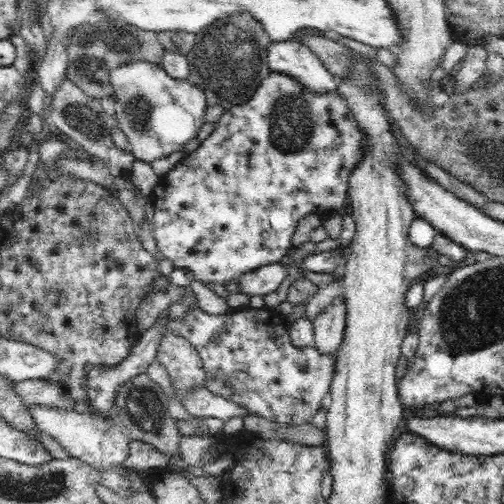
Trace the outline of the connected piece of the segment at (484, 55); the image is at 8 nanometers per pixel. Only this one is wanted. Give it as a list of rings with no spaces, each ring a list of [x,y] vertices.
[[[480,44],[467,50],[455,70],[455,91],[465,91],[478,84],[487,69],[488,56],[489,52]]]

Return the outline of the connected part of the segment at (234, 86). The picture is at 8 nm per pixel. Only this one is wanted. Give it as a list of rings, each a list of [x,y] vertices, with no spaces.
[[[236,9],[220,17],[218,24],[201,28],[198,36],[202,40],[195,40],[194,48],[185,55],[189,62],[187,78],[206,91],[210,105],[219,104],[226,109],[250,98],[259,82],[271,73],[267,61],[272,44],[270,35],[266,25],[248,9]]]

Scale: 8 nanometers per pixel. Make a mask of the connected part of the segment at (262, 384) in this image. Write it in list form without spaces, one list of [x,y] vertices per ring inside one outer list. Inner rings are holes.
[[[268,306],[255,309],[253,307],[238,312],[228,311],[226,314],[210,314],[202,307],[188,309],[184,322],[170,320],[171,328],[178,329],[197,349],[206,369],[206,387],[216,394],[258,411],[264,417],[274,418],[287,424],[310,423],[317,412],[324,394],[330,392],[338,366],[338,358],[342,346],[334,351],[326,352],[318,348],[314,342],[310,345],[298,346],[289,333],[288,321],[279,308]]]

